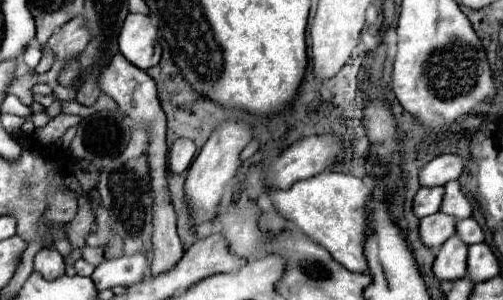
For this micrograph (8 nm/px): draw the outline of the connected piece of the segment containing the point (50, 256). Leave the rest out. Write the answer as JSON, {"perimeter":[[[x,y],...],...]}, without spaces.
{"perimeter":[[[42,248],[34,256],[34,270],[40,272],[48,280],[58,278],[60,274],[64,274],[64,266],[66,266],[64,258],[60,256],[60,252],[56,248]]]}

